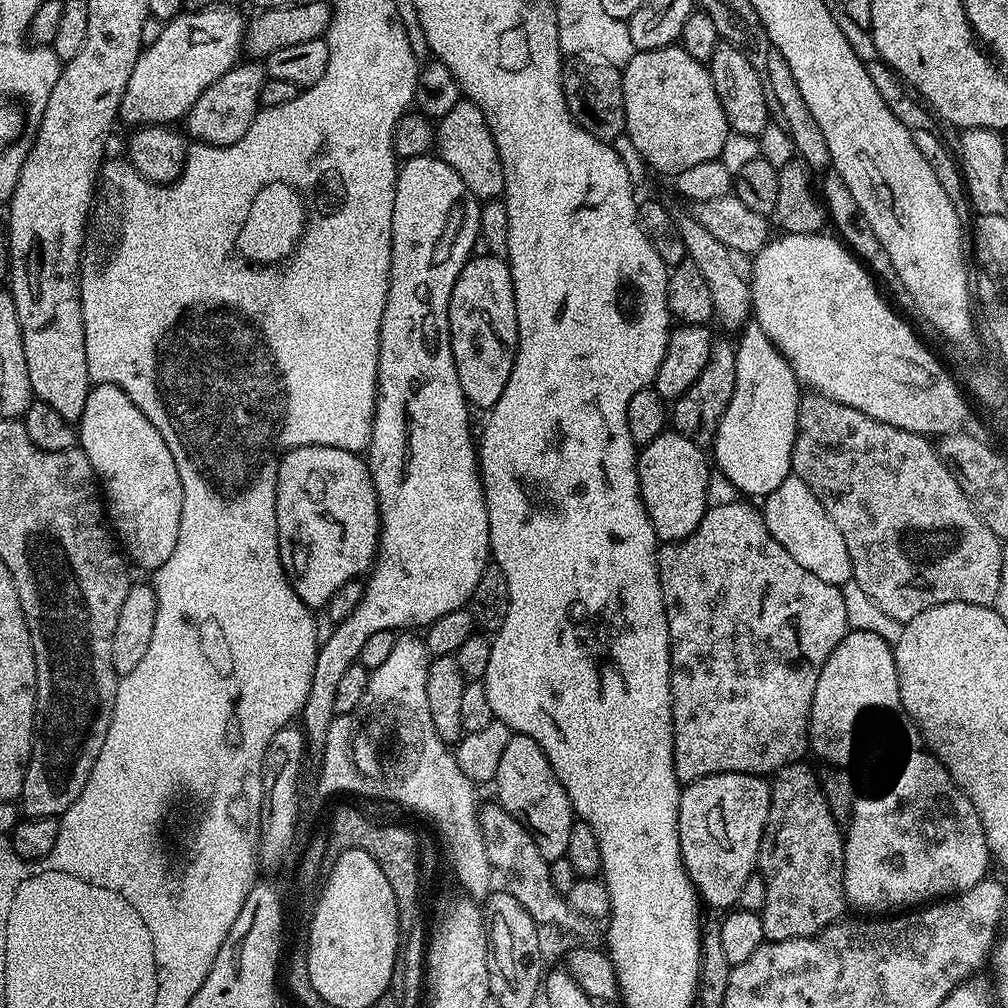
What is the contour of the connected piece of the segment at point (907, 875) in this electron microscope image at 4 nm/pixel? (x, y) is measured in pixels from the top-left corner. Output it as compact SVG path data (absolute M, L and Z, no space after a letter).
M909 751L908 757L877 786L873 792L857 795L856 804L852 807L852 814L846 824L844 836L844 899L849 905L861 908L864 914L892 914L897 910L912 910L917 906L927 905L941 898L956 895L958 892L970 890L979 880L989 875L990 853L988 839L984 833L984 827L980 821L980 815L976 813L976 807L966 798L966 794L955 782L952 776L945 770L943 764L932 755L931 751Z

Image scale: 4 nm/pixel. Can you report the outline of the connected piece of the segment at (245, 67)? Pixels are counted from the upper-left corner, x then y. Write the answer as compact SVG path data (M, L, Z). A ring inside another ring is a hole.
M260 62L237 63L222 78L215 80L202 92L202 98L194 102L186 117L186 132L193 141L214 146L230 146L250 130L256 113L260 111L260 95L266 79L266 68Z

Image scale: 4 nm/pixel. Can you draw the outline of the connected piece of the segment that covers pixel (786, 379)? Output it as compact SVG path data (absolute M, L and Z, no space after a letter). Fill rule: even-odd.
M749 323L739 333L736 344L734 394L718 422L710 448L715 467L734 482L737 493L745 492L748 498L769 496L791 473L801 395L802 385L790 362L770 342L766 330Z

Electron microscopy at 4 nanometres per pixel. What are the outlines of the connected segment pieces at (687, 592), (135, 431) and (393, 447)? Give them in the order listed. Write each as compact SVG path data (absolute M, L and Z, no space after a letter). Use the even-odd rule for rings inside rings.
M737 502L730 506L714 506L705 511L702 522L690 534L681 540L665 543L658 552L658 571L660 589L664 599L670 642L670 690L672 691L672 733L674 734L674 770L676 779L681 782L700 780L704 776L713 776L719 772L750 772L753 774L775 774L788 764L795 764L803 752L809 751L808 719L810 706L814 702L814 686L818 686L818 674L826 666L826 658L842 642L849 632L846 622L846 606L842 603L841 585L822 582L810 574L810 570L794 562L770 534L764 521L764 513L755 503Z
M97 384L86 398L86 410L78 422L78 444L83 448L106 501L106 516L110 527L127 559L133 565L155 570L168 561L178 546L178 526L182 522L182 478L178 478L178 466L174 466L174 454L166 446L166 438L158 434L154 422L134 406L134 402L118 386Z
M429 154L427 156L415 156L409 160L403 161L399 165L396 173L396 193L394 194L394 222L392 223L392 253L390 254L390 286L388 287L388 297L386 298L386 310L382 314L382 326L380 327L380 349L378 350L378 378L376 379L376 413L372 419L372 437L368 443L366 449L366 459L368 462L368 469L372 475L372 481L374 482L374 490L376 491L376 497L378 498L378 506L380 507L380 546L376 554L376 562L374 567L371 569L370 575L367 577L366 583L364 584L364 593L362 598L358 602L358 606L354 606L354 614L350 614L350 618L346 618L341 624L335 625L331 630L332 633L328 637L323 637L322 643L316 649L316 661L314 662L314 674L310 678L310 694L306 698L304 703L304 711L302 713L302 727L304 734L309 745L312 744L316 747L316 750L323 749L324 743L327 740L327 731L330 730L332 720L335 720L338 713L334 706L334 694L338 691L338 685L342 674L346 674L346 670L351 664L357 663L360 659L360 651L362 646L366 644L366 640L370 639L372 635L378 634L380 631L386 631L391 633L393 630L420 630L429 624L433 624L438 618L442 618L442 614L450 614L450 610L458 610L459 608L465 607L469 603L472 595L474 594L475 587L478 586L479 579L482 578L483 572L489 566L490 553L492 547L490 546L490 522L488 521L488 515L486 514L486 502L484 501L484 486L480 478L480 466L478 463L478 448L474 443L474 432L472 436L472 424L468 421L468 412L470 413L470 405L468 399L464 397L464 391L462 386L458 382L458 370L454 366L454 354L452 353L452 343L450 342L450 296L454 294L454 282L458 282L458 274L462 274L462 270L466 266L466 262L471 260L474 250L475 239L480 236L480 210L482 204L481 201L477 200L476 195L470 191L466 186L466 182L462 182L462 178L458 178L458 174L454 174L454 170L450 167L445 160L440 159L439 155Z

